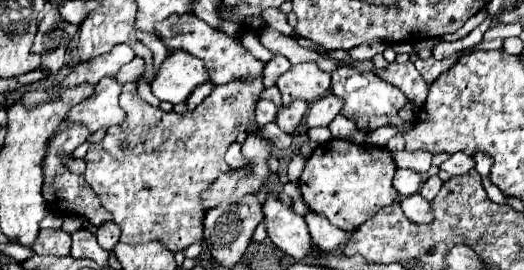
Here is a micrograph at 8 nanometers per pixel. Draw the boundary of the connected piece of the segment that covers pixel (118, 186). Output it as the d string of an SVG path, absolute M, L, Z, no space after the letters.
M251 78L251 82L229 82L225 86L215 86L213 92L191 114L175 114L153 108L145 100L141 100L137 96L135 84L123 86L121 108L127 112L125 122L121 122L119 126L111 126L105 138L99 144L93 144L85 154L85 180L101 198L103 208L113 214L113 222L121 228L121 242L139 244L157 238L171 252L179 252L189 244L203 240L201 192L207 190L207 186L211 186L221 172L229 170L223 156L235 142L235 136L251 128L257 94L261 90L263 82L259 78Z

